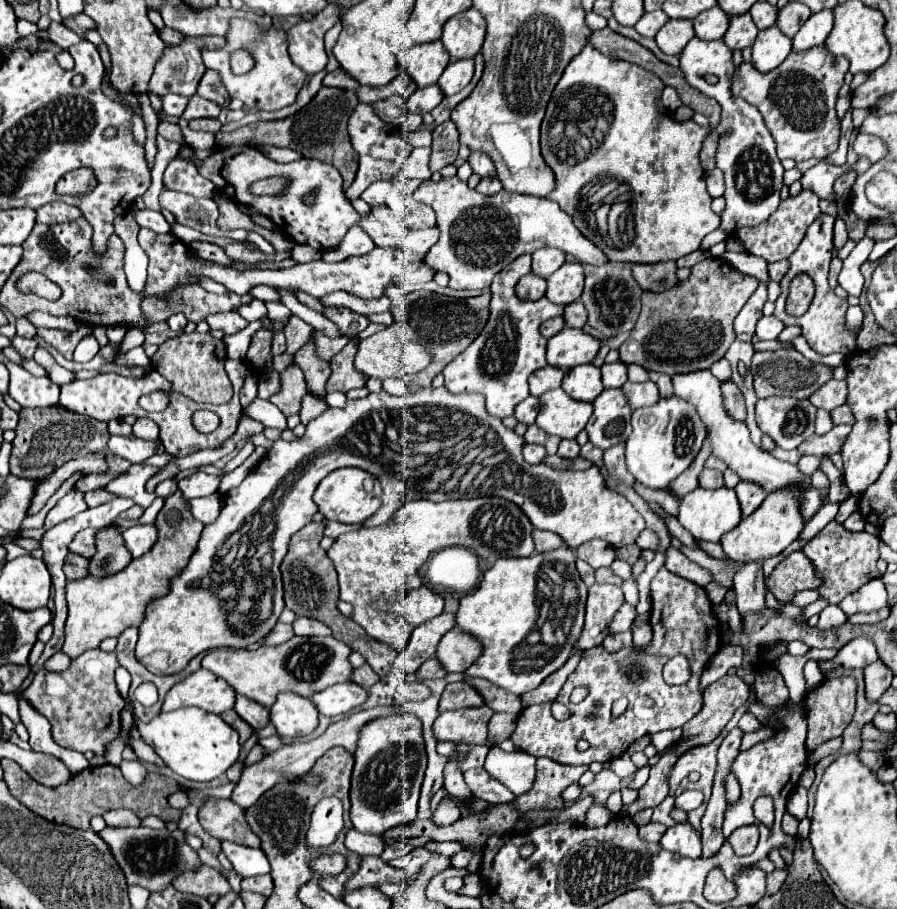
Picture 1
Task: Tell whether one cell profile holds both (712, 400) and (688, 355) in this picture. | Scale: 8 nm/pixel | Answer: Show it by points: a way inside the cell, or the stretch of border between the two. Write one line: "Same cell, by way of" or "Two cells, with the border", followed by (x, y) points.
Two cells, with the border (672, 378), (679, 374), (693, 373), (695, 370), (710, 370)

